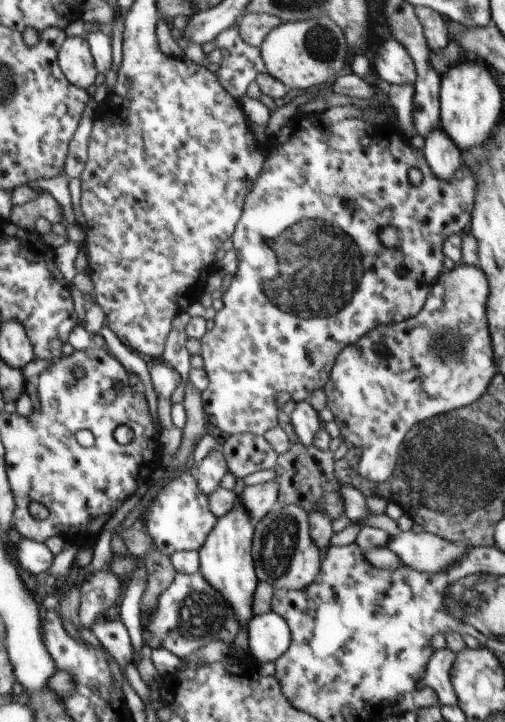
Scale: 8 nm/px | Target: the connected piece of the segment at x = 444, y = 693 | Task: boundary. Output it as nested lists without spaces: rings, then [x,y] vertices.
[[[448,647],[436,649],[427,664],[424,684],[432,687],[436,691],[440,706],[457,705],[457,696],[450,680],[450,669],[455,658],[456,653]]]

